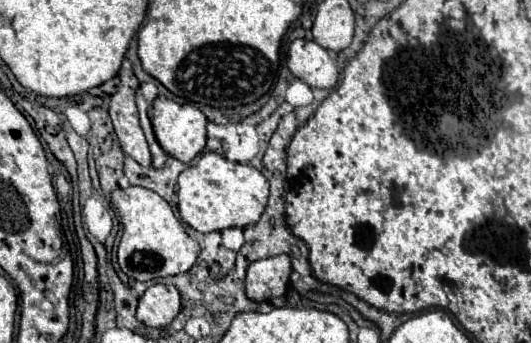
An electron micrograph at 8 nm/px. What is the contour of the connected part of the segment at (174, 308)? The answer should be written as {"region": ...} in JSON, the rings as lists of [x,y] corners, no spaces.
{"region":[[[153,283],[139,299],[137,319],[147,327],[167,327],[181,311],[179,291],[173,285]]]}

